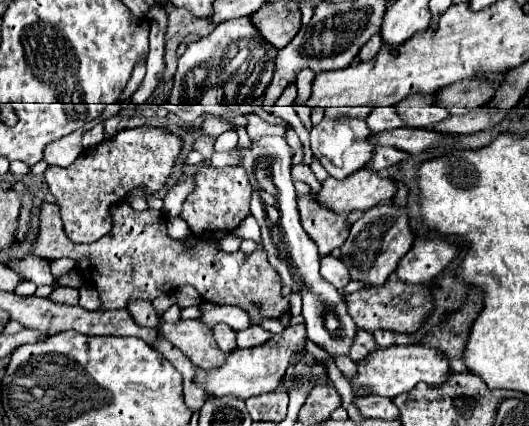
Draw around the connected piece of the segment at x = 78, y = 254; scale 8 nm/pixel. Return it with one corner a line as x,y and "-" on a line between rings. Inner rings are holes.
121,202
110,208
110,214
114,222
112,232
108,232
104,238
96,240
96,244
72,244
64,231
62,218
60,218
60,208
56,204
44,204
42,214
40,214
40,234
38,234
38,242
34,244
34,254
48,260
48,262
64,258
64,256
76,260
84,280
100,292
102,310
104,308
106,310
126,308
128,300
132,300
132,298
154,300
160,294
170,294
170,292
178,290
180,286
194,286
206,302
232,304
232,306
238,306
238,308
246,310
248,316
250,316
252,326
260,324
266,318
280,318
290,310
288,300
280,292
282,290
282,280
276,274
276,270
268,264
266,254
264,254
262,248
254,250
252,254
244,254
240,250
232,252
232,254
226,254
226,252
218,250
216,242
208,242
208,240
196,240
194,248
186,248
184,242
172,240
166,234
166,218
160,210
136,212
128,206
127,202

